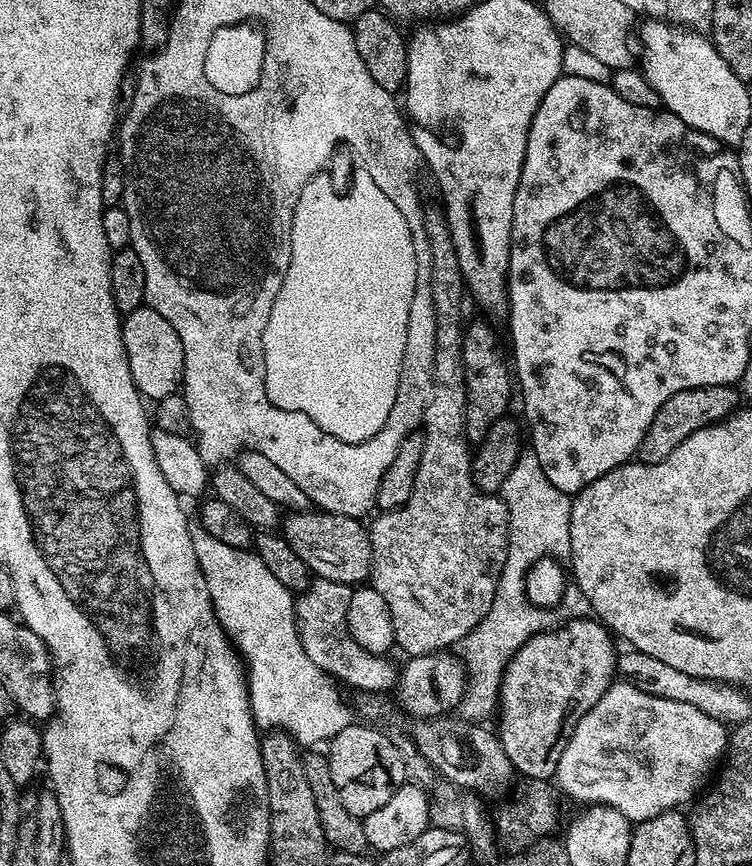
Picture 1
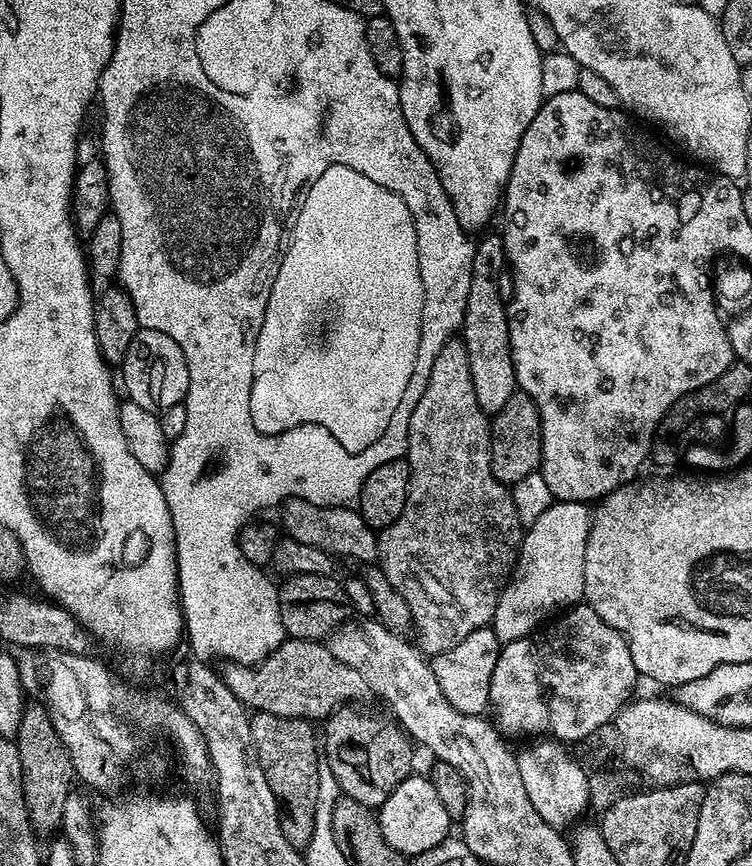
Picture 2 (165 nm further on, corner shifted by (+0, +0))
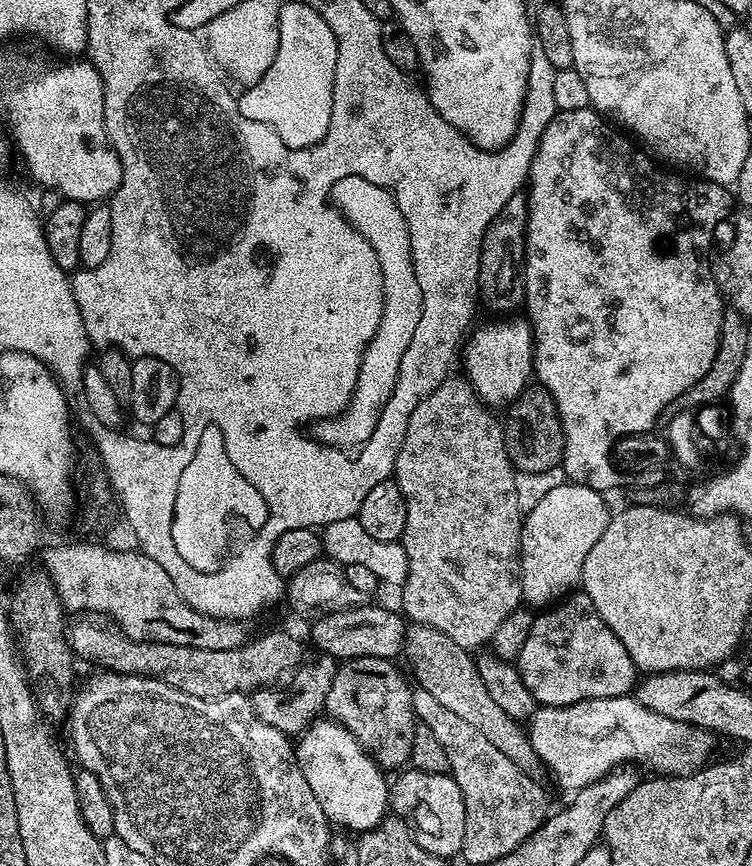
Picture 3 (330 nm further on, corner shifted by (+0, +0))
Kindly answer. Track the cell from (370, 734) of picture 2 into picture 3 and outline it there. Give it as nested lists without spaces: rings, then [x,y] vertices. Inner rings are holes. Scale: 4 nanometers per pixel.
[[[354,657],[343,661],[336,669],[324,707],[324,712],[354,734],[372,761],[384,770],[400,770],[408,764],[410,742],[414,742],[418,723],[416,711],[412,709],[413,685],[394,665],[391,659],[382,657]]]

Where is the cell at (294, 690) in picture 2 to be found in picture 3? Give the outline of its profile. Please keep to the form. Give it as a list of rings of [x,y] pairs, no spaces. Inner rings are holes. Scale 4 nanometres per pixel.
[[[80,614],[73,620],[76,621],[67,625],[66,635],[69,647],[79,659],[81,656],[97,664],[97,669],[119,672],[122,676],[149,676],[182,690],[182,694],[203,700],[271,688],[291,677],[302,663],[300,644],[288,632],[268,632],[234,650],[198,650],[194,646],[174,646],[157,640],[134,640],[111,620],[95,614]]]

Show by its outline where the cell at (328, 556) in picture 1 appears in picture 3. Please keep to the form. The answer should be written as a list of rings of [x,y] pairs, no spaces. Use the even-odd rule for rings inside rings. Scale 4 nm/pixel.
[[[412,624],[404,633],[403,658],[408,659],[407,671],[411,679],[419,688],[426,690],[439,704],[446,706],[458,718],[463,718],[469,726],[488,739],[510,762],[514,762],[523,773],[534,778],[539,777],[542,765],[534,750],[532,743],[528,740],[527,733],[523,727],[508,714],[491,701],[486,686],[476,669],[476,661],[469,649],[458,646],[454,638],[446,638],[438,630],[434,630],[425,624]]]

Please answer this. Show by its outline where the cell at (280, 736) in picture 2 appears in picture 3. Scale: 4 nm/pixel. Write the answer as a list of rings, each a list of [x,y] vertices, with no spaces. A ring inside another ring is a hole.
[[[323,654],[314,656],[316,657],[313,660],[305,659],[283,686],[257,688],[250,696],[254,714],[258,714],[258,718],[262,718],[266,726],[274,726],[274,730],[289,738],[299,737],[304,729],[324,712],[326,694],[330,694],[330,685],[334,683],[337,659]]]

